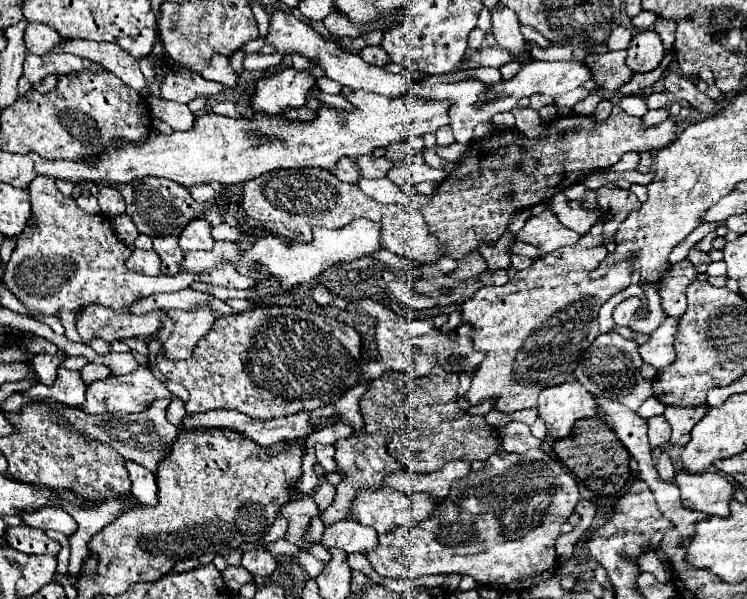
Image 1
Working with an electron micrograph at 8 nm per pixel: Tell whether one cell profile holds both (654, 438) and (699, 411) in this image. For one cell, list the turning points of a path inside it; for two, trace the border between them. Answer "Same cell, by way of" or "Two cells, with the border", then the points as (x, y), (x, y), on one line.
Two cells, with the border (664, 415), (667, 419), (667, 422), (669, 422), (670, 427), (672, 428), (672, 434), (669, 440), (669, 444)

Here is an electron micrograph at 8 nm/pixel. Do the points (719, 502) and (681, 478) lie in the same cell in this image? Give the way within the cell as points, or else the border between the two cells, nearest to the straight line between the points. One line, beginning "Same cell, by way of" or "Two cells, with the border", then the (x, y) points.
Same cell, by way of (719, 503), (713, 507)

